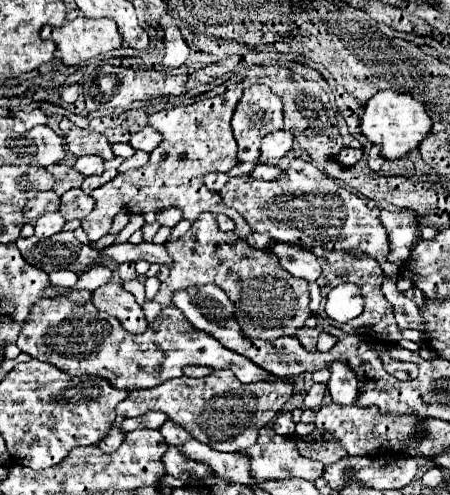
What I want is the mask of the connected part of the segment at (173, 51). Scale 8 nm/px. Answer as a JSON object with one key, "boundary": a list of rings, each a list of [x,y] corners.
{"boundary":[[[164,16],[160,20],[160,26],[164,28],[164,46],[166,46],[166,56],[164,56],[162,64],[170,66],[170,68],[180,68],[188,60],[190,48],[182,38],[180,28],[174,24],[174,20],[170,16]]]}

